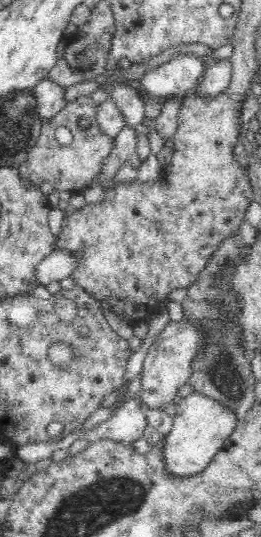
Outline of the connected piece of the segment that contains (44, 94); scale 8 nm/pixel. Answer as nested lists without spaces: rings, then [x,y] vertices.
[[[45,77],[32,89],[35,99],[35,114],[41,120],[53,118],[65,105],[65,88],[48,81]]]

